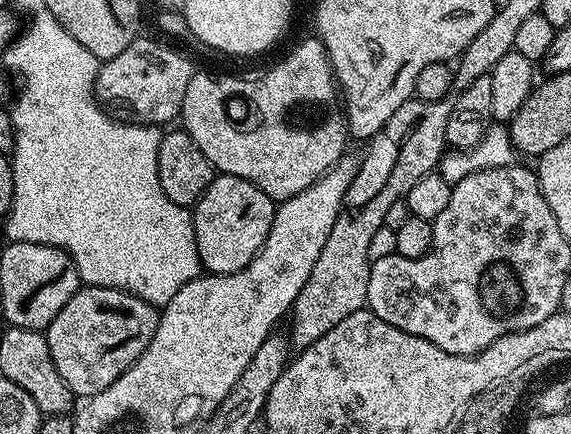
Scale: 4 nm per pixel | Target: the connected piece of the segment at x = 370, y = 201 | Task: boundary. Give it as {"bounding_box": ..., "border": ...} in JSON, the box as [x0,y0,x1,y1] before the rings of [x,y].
{"bounding_box":[289,97,452,351],"border":[[[412,97],[370,139],[367,155],[362,155],[361,165],[355,174],[353,184],[343,201],[341,212],[333,224],[333,232],[329,232],[329,240],[325,240],[325,248],[321,248],[321,256],[317,256],[317,264],[313,264],[313,272],[309,272],[309,280],[305,280],[305,288],[297,296],[297,300],[289,311],[291,334],[289,342],[296,351],[312,346],[329,328],[337,328],[345,316],[353,316],[353,312],[367,306],[369,292],[369,272],[372,260],[369,258],[369,242],[376,235],[377,230],[383,227],[385,212],[389,212],[392,204],[404,201],[409,188],[421,180],[421,176],[432,173],[440,165],[441,159],[448,149],[447,125],[451,115],[452,99],[450,97],[432,102],[422,102],[420,98]]]}

